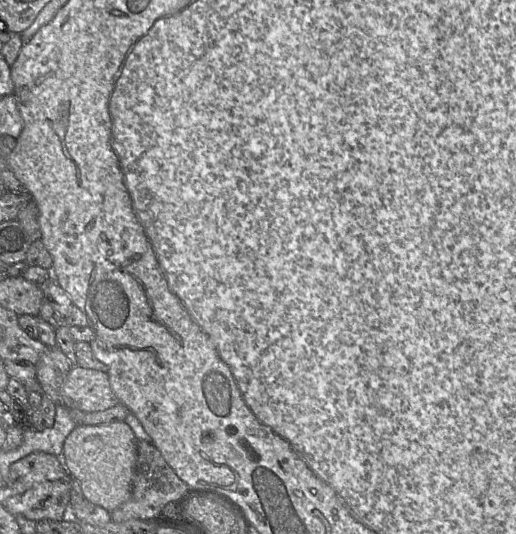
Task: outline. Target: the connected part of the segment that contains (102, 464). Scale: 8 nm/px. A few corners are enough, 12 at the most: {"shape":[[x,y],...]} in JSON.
{"shape":[[125,421],[77,425],[61,459],[85,499],[131,497],[138,442]]}

